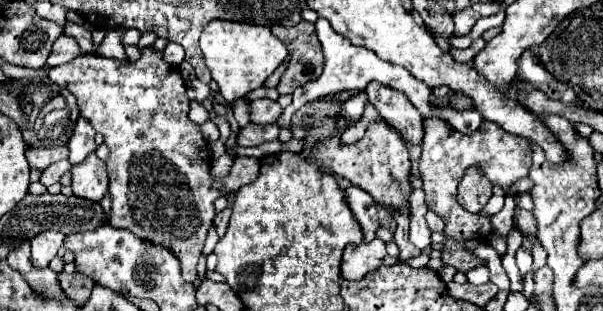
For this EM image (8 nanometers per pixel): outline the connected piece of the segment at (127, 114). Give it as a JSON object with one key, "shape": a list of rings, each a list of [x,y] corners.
{"shape":[[[144,48],[142,58],[126,66],[112,58],[80,54],[64,66],[50,68],[50,80],[68,88],[76,96],[80,116],[86,118],[92,128],[104,136],[104,142],[110,148],[110,156],[106,160],[112,198],[108,224],[114,228],[126,228],[146,242],[168,248],[172,254],[176,254],[184,280],[192,284],[196,280],[196,264],[202,254],[206,234],[212,226],[214,200],[220,196],[230,196],[240,186],[254,182],[259,175],[261,161],[255,157],[238,156],[226,178],[214,178],[210,174],[212,158],[208,152],[204,152],[206,142],[198,126],[186,116],[190,104],[186,96],[186,84],[178,68],[162,60],[162,52]]]}

